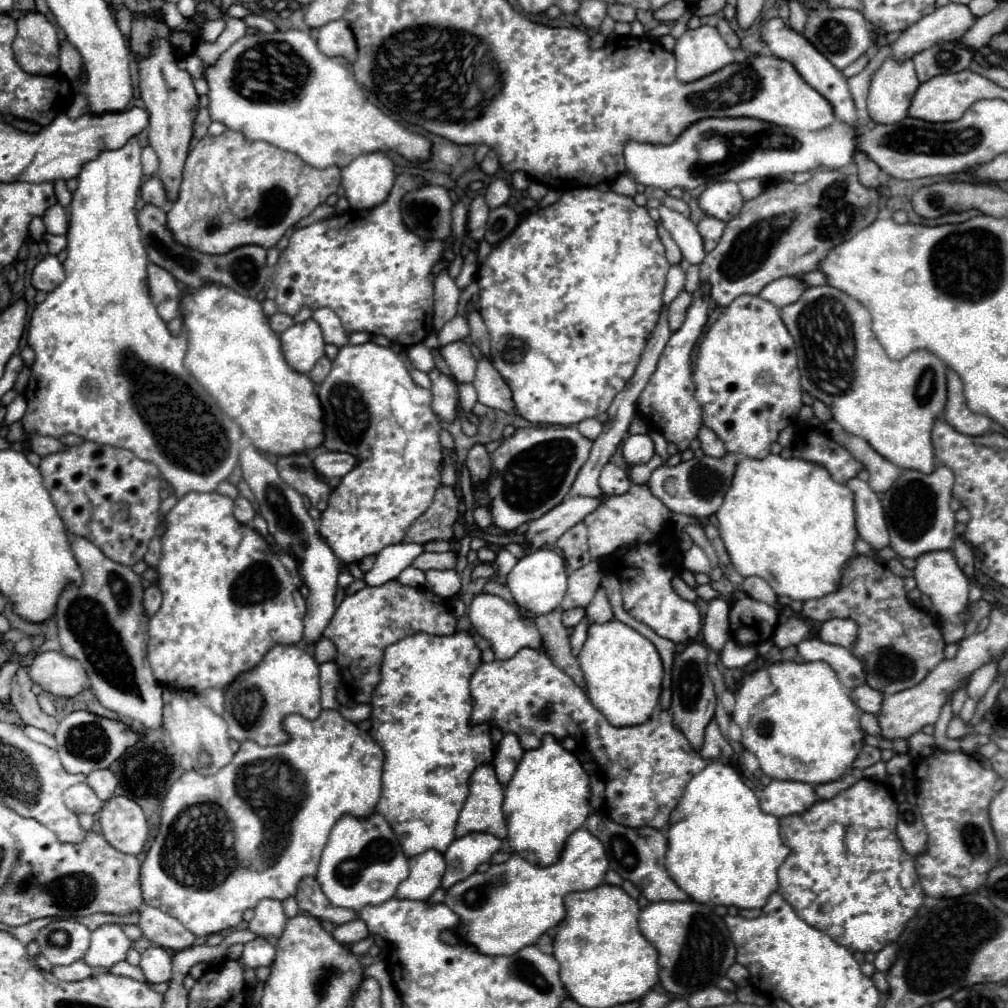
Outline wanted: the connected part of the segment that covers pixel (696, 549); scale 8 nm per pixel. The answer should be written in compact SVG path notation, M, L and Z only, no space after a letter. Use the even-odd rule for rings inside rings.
M696 544L688 552L684 552L684 556L682 556L682 568L690 570L690 572L704 572L704 574L712 572L710 560L706 558L704 550L700 546L696 546Z

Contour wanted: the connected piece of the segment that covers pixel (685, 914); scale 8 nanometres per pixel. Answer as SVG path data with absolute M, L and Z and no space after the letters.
M694 900L650 902L640 912L638 926L644 938L658 950L662 986L678 998L688 998L696 990L716 986L734 964L736 948L732 946L724 920L720 922L710 904Z

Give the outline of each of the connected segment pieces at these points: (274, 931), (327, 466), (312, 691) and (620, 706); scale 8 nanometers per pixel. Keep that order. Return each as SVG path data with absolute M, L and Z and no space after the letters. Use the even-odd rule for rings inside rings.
M262 900L254 908L254 918L248 922L248 930L256 936L280 936L286 926L286 914L282 910L282 902Z
M322 450L314 462L312 462L316 474L324 480L324 482L334 482L338 478L342 478L344 474L348 474L348 470L352 470L352 466L356 466L356 458L346 454L346 452L330 452L330 450Z
M276 644L258 662L256 668L242 672L224 690L224 714L230 738L242 742L246 738L256 740L262 746L274 746L288 740L284 734L282 718L286 714L300 714L304 718L316 718L320 708L318 664L314 658L296 644Z
M620 620L590 624L588 640L578 654L590 702L612 722L612 726L634 726L646 722L658 708L662 690L662 660L656 646Z

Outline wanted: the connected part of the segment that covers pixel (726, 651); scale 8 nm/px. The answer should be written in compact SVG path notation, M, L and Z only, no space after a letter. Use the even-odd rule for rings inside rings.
M728 640L720 652L720 660L726 668L744 668L758 656L754 646L740 646L734 640Z

